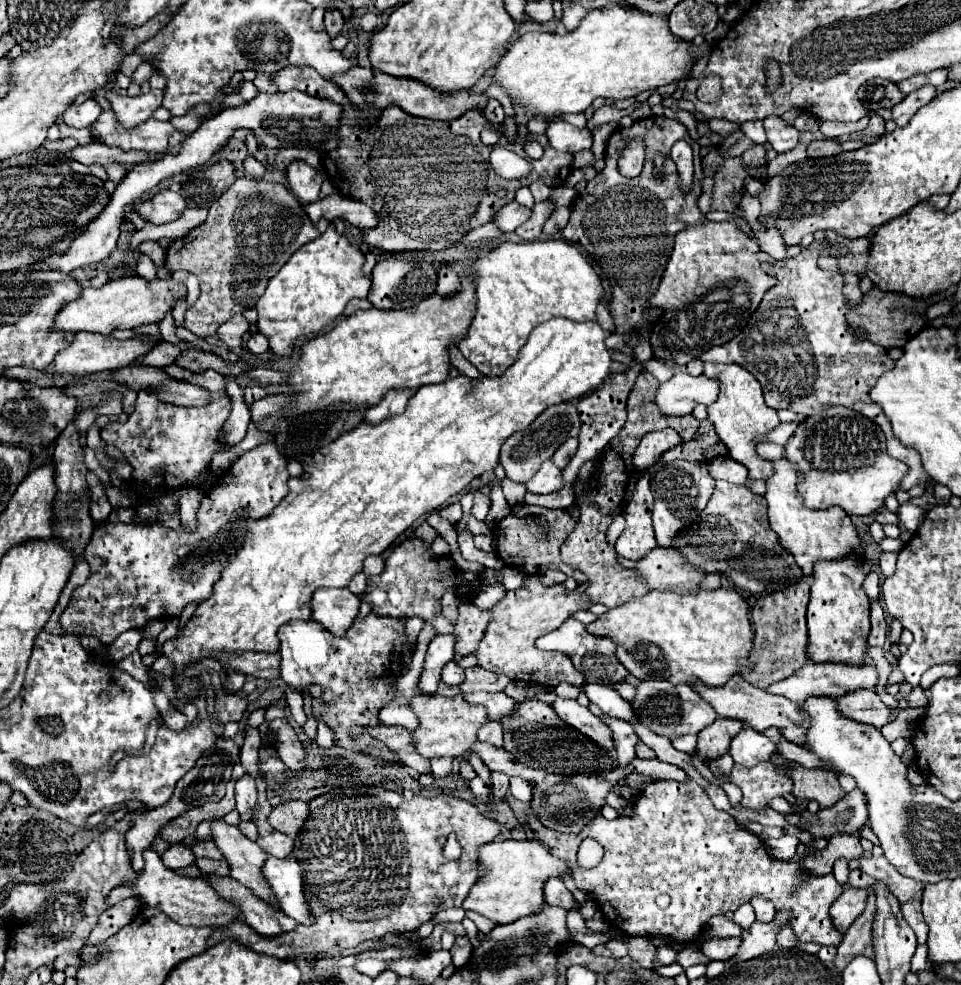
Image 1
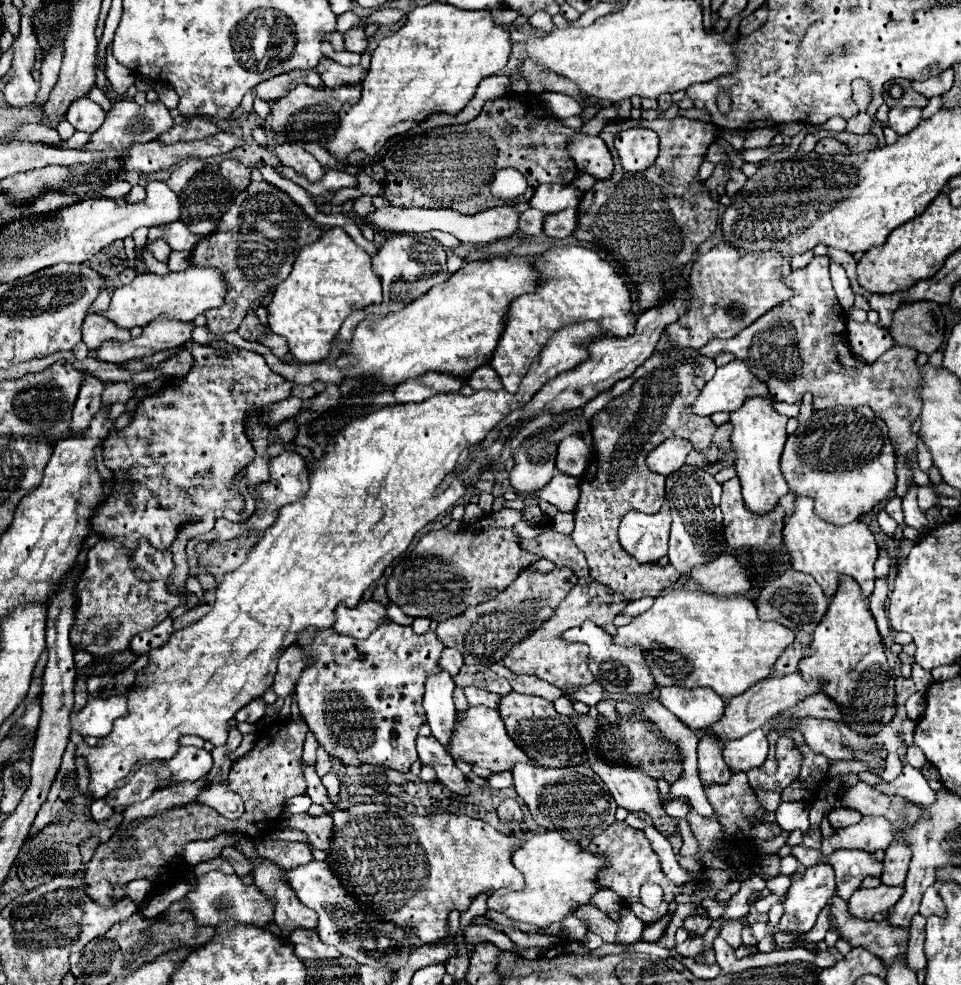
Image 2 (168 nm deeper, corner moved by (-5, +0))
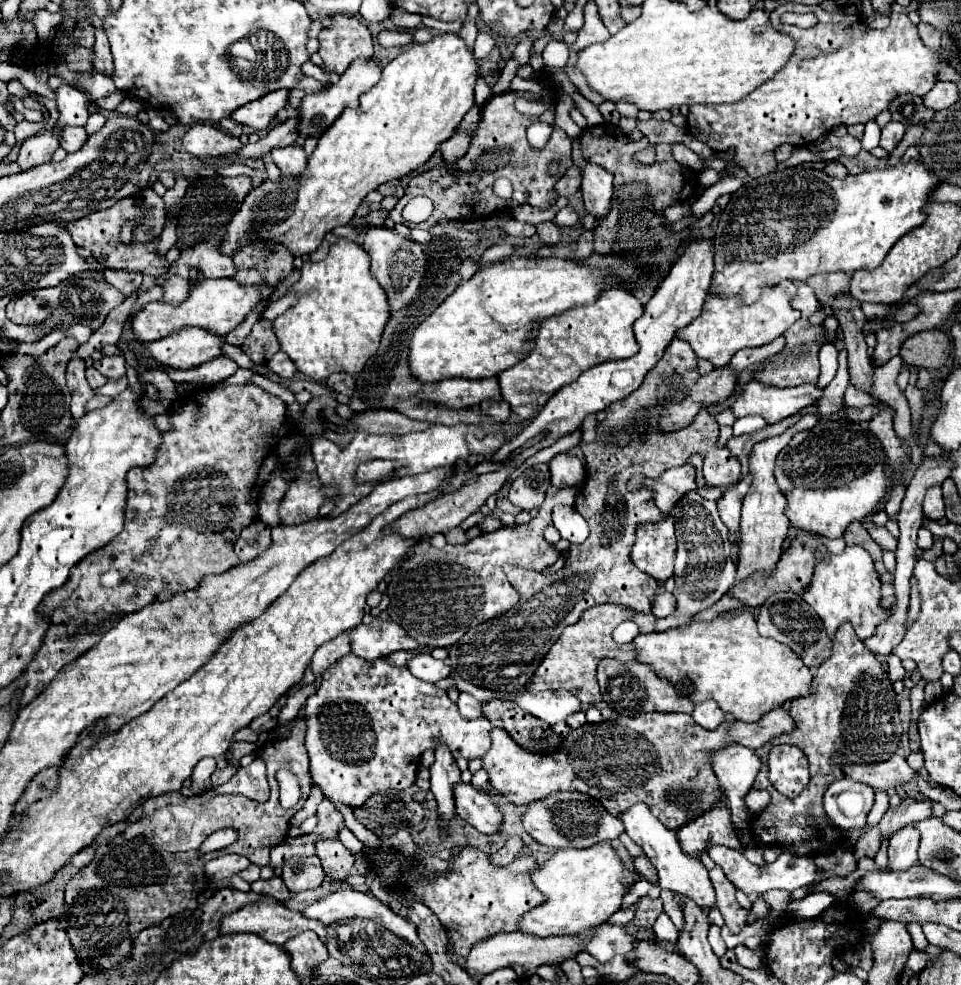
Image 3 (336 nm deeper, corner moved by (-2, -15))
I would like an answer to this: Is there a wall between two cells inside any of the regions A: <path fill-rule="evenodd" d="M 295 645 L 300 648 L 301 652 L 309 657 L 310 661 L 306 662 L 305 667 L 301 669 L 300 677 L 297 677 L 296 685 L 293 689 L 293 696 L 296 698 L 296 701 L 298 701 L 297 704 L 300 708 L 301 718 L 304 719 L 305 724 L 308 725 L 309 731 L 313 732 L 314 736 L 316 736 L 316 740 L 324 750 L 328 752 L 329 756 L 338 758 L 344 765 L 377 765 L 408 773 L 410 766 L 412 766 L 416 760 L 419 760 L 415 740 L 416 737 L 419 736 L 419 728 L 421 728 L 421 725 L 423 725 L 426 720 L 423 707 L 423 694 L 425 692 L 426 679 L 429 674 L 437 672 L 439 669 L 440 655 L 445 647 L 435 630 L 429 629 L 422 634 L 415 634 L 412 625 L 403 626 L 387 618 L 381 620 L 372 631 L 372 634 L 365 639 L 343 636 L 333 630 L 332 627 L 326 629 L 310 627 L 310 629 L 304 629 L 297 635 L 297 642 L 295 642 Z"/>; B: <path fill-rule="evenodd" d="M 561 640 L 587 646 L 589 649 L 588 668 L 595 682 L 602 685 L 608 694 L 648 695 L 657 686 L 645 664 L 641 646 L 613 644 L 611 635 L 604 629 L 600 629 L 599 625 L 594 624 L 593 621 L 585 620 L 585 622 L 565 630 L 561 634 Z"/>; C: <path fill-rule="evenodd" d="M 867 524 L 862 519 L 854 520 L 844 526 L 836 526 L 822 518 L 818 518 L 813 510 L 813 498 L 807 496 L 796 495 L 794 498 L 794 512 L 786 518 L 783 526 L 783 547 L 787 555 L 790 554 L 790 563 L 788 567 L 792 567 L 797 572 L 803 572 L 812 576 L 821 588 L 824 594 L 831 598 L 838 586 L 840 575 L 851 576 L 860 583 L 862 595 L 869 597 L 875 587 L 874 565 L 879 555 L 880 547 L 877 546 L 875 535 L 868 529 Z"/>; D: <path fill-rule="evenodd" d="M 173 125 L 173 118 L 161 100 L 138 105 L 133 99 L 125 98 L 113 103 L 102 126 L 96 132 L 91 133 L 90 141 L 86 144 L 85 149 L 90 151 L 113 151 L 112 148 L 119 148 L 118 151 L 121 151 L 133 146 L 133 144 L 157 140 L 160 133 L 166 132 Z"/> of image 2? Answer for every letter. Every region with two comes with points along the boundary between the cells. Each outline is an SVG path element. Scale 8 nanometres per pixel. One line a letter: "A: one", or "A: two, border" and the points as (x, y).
A: one
B: one
C: one
D: one

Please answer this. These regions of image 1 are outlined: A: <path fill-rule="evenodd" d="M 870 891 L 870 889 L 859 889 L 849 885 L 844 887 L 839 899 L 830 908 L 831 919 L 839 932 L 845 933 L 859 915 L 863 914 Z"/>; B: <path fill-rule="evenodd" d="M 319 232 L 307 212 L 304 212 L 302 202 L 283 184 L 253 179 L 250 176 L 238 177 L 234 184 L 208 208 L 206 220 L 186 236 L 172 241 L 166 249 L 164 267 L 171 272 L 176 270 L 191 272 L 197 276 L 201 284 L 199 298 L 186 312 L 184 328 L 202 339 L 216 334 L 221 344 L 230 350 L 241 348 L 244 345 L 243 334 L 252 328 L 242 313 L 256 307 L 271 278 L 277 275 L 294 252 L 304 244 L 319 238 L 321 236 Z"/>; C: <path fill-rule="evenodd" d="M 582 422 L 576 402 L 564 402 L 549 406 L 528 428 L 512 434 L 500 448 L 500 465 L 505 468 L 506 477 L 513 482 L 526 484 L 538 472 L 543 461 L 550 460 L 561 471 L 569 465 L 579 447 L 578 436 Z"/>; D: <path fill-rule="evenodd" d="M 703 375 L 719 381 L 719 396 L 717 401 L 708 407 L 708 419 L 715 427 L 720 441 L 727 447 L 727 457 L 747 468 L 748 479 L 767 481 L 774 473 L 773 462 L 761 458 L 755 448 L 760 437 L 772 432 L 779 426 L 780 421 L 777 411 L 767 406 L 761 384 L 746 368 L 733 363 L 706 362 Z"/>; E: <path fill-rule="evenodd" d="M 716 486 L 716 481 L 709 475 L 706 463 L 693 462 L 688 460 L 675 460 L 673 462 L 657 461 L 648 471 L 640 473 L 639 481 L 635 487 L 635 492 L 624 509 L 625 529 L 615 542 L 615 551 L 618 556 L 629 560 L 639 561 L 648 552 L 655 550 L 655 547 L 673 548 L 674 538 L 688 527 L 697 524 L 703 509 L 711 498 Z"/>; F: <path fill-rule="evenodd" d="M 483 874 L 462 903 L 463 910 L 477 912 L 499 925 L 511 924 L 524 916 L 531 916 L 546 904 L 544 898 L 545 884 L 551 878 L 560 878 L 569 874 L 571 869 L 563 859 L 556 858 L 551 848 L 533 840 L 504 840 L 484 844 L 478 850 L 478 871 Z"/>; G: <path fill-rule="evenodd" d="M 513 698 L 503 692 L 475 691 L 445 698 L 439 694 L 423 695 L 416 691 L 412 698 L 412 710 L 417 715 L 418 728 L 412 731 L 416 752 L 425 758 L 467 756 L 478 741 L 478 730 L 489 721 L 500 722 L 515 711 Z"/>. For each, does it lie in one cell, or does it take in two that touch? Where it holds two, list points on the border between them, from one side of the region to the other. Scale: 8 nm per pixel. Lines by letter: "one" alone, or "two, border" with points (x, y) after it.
A: one
B: two, border (241, 313), (234, 313), (216, 330), (216, 333)
C: two, border (577, 438), (569, 437), (552, 454), (551, 458)
D: one
E: two, border (648, 471), (649, 489), (653, 497), (651, 522), (658, 546)
F: one
G: two, border (462, 694), (468, 702), (481, 705), (486, 710), (487, 717), (490, 720)

